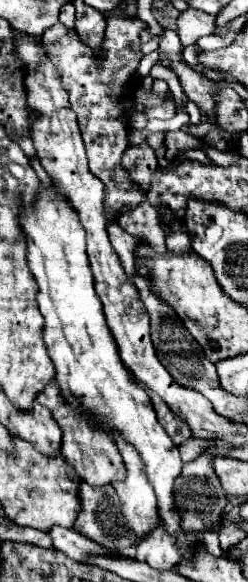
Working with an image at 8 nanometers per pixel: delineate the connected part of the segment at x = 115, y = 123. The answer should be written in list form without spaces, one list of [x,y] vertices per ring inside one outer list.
[[[109,17],[105,37],[101,41],[101,63],[97,67],[93,59],[93,49],[85,47],[79,41],[75,29],[67,29],[61,23],[55,23],[43,33],[41,39],[47,45],[47,51],[53,63],[59,69],[63,87],[69,93],[71,109],[77,113],[79,129],[85,141],[89,171],[97,175],[105,183],[105,217],[113,221],[125,205],[139,205],[143,201],[139,187],[129,179],[129,175],[121,167],[121,153],[127,147],[129,133],[129,117],[117,109],[121,97],[131,97],[131,83],[135,81],[135,69],[143,57],[139,33],[145,23],[137,17]]]

